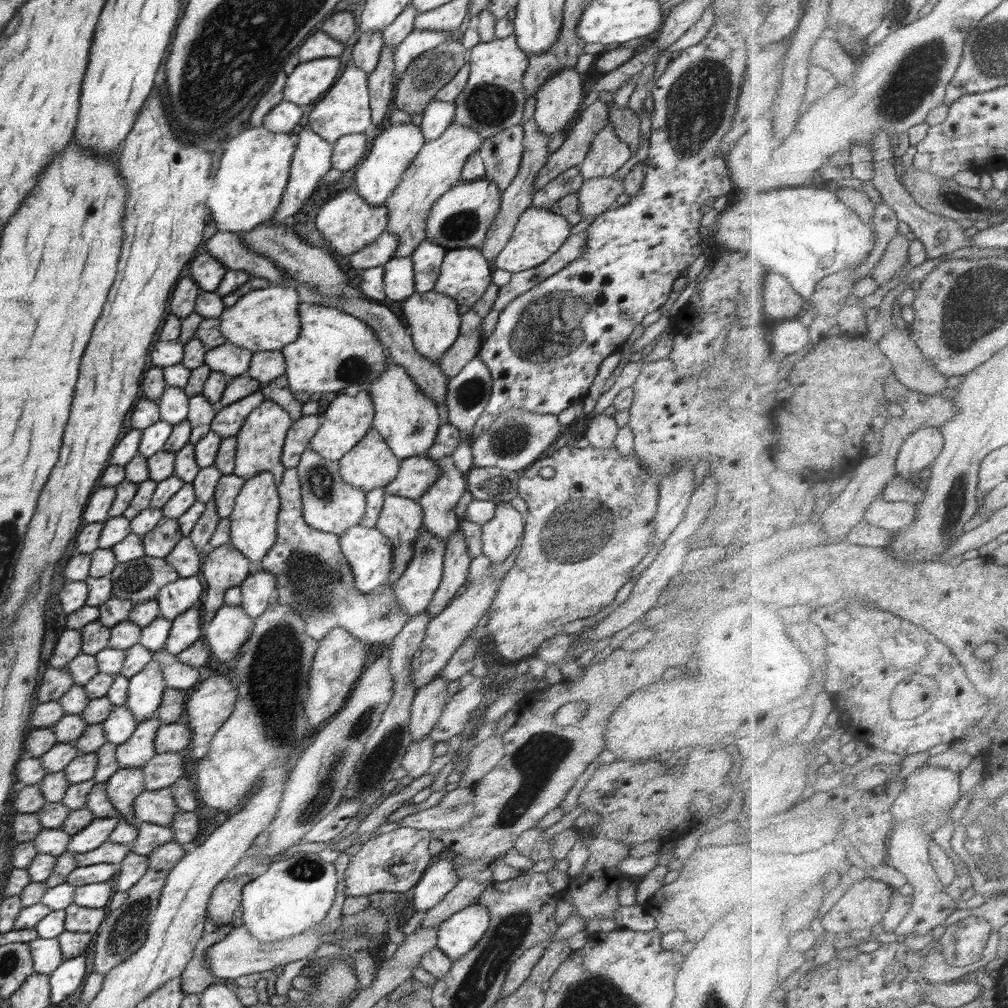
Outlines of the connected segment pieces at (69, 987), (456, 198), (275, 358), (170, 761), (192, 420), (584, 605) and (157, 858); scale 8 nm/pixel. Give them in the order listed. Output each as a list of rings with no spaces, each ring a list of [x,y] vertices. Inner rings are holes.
[[[85,955],[64,959],[62,964],[49,974],[49,997],[51,1004],[58,1004],[80,988],[86,978]]]
[[[480,152],[468,158],[462,170],[462,182],[454,185],[448,192],[436,200],[425,220],[426,238],[445,249],[472,247],[479,249],[483,245],[486,233],[492,221],[500,212],[501,192],[496,183],[485,179],[486,170]]]
[[[279,350],[256,351],[253,353],[246,374],[262,386],[285,374],[285,358]]]
[[[156,754],[148,764],[141,767],[145,790],[168,788],[185,775],[183,754]]]
[[[204,395],[189,397],[188,423],[191,426],[190,444],[196,444],[210,430],[210,423],[217,414],[216,404],[212,404]]]
[[[615,444],[605,449],[594,448],[592,446],[570,448],[566,445],[560,447],[560,450],[557,450],[554,454],[545,455],[541,459],[538,459],[531,467],[520,473],[517,489],[520,498],[524,500],[528,507],[528,513],[523,516],[525,518],[525,525],[520,544],[520,553],[514,562],[514,566],[505,574],[497,588],[496,596],[490,608],[490,618],[487,623],[488,633],[494,639],[498,654],[502,658],[510,661],[522,661],[534,654],[546,640],[550,640],[552,636],[561,633],[566,623],[577,619],[587,619],[589,616],[594,616],[602,609],[610,606],[614,602],[618,590],[631,580],[634,567],[638,566],[642,558],[653,548],[656,530],[653,519],[657,513],[659,480],[650,473],[647,473],[647,470],[641,465],[641,460],[636,455],[632,455],[633,452],[630,455],[624,456],[616,447]],[[545,466],[554,468],[554,477],[546,479],[540,476],[538,472]]]
[[[174,840],[153,848],[152,852],[147,854],[148,870],[130,890],[127,890],[128,898],[124,904],[117,910],[110,912],[96,932],[94,971],[105,977],[112,968],[117,964],[124,963],[144,944],[149,922],[152,919],[152,914],[156,913],[160,893],[168,873],[184,858],[185,854],[182,845]]]

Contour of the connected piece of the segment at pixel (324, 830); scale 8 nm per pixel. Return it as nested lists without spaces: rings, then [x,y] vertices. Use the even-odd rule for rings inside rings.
[[[356,799],[342,800],[320,822],[317,822],[303,838],[302,842],[326,842],[336,838],[350,821],[362,811],[361,802]]]

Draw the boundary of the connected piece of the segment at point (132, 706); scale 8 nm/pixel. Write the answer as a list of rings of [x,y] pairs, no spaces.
[[[152,660],[136,676],[129,679],[125,706],[138,722],[150,720],[162,704],[166,688],[162,667],[158,661]]]

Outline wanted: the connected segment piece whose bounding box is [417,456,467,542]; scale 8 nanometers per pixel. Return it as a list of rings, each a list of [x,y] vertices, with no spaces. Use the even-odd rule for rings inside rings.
[[[451,456],[437,460],[440,467],[440,476],[429,489],[417,499],[423,510],[423,525],[447,541],[453,532],[459,530],[456,504],[467,491],[465,473],[460,472]]]

